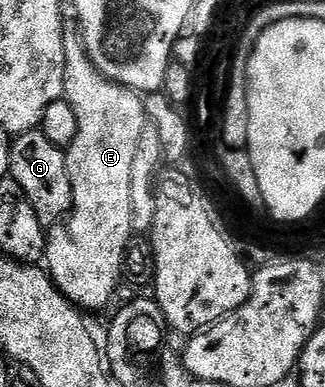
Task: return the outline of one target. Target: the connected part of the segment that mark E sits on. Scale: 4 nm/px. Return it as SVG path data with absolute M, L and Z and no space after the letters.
M68 45L63 93L73 112L77 112L77 136L66 151L73 200L71 213L50 231L45 269L56 288L80 311L103 310L114 300L115 293L119 290L119 281L123 282L125 278L124 262L127 246L133 237L131 225L135 222L135 198L131 195L131 185L135 182L135 157L139 154L143 129L149 126L149 119L144 99L136 91L107 77L91 61L82 45Z

